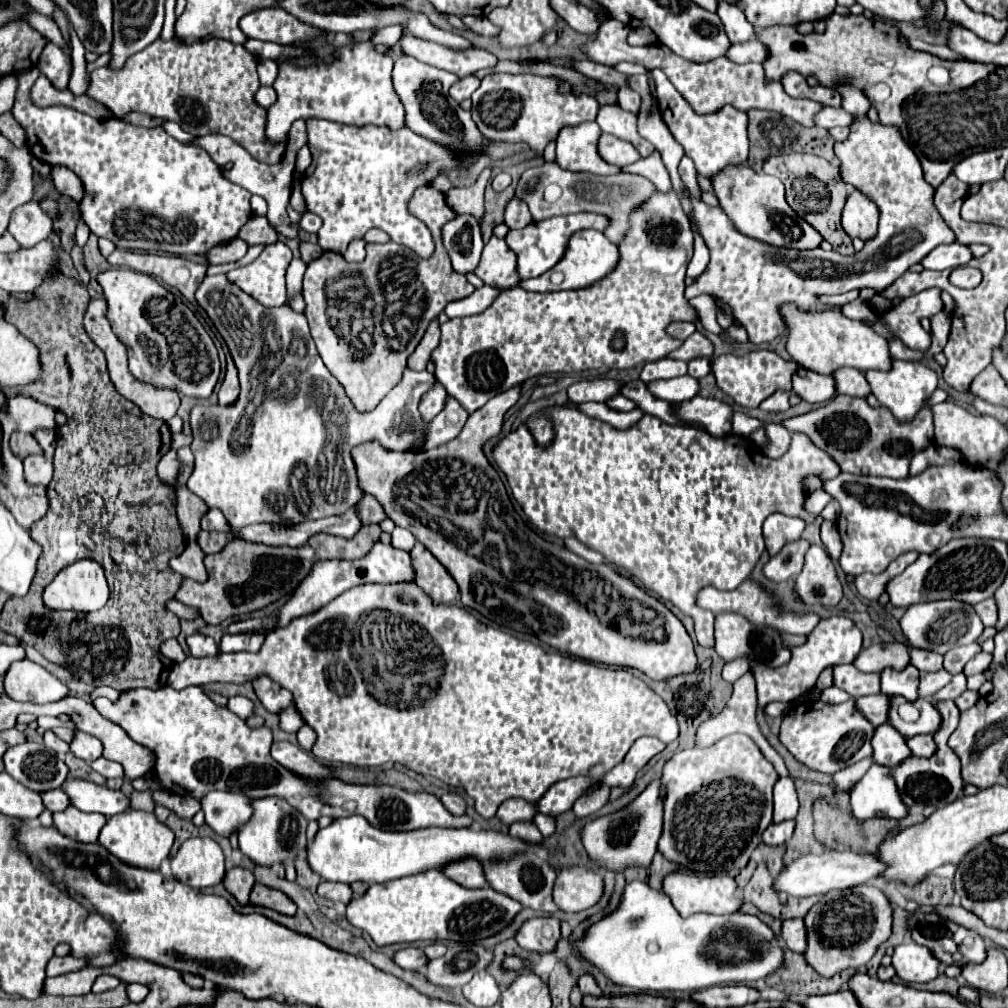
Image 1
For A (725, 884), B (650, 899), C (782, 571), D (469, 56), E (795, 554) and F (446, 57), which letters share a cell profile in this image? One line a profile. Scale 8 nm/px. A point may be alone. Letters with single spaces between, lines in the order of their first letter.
A
B
C E
D F

